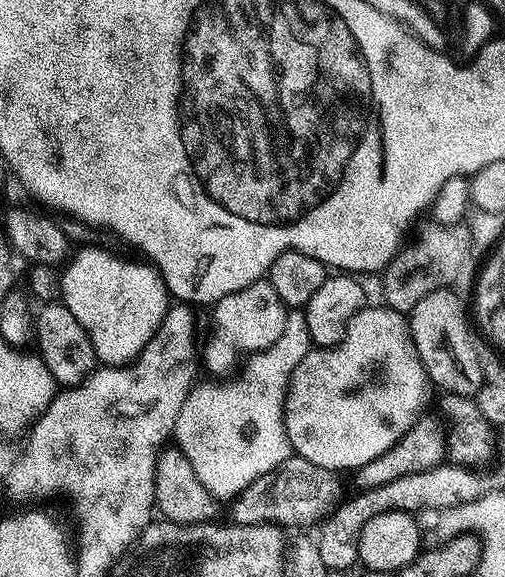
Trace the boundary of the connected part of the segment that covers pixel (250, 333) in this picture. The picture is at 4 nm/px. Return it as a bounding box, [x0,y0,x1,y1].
[203,281,287,375]

